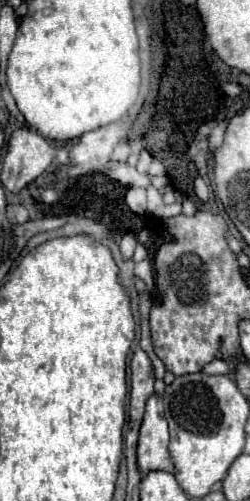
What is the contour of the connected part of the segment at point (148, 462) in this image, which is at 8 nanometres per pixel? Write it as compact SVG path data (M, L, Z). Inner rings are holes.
M153 393L147 399L139 431L137 465L141 475L149 473L151 469L163 469L169 473L173 471L167 445L169 445L169 429L167 429L167 419L163 415L163 399L157 393Z

